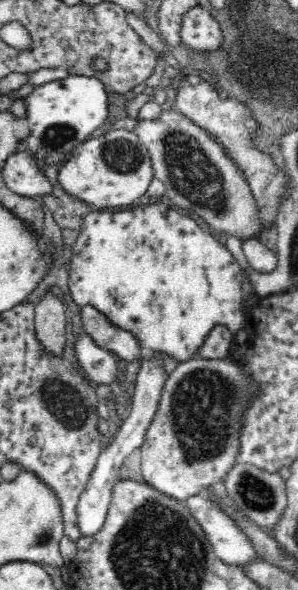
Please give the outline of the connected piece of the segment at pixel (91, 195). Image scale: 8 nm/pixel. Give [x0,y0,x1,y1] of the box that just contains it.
[58,129,155,209]

